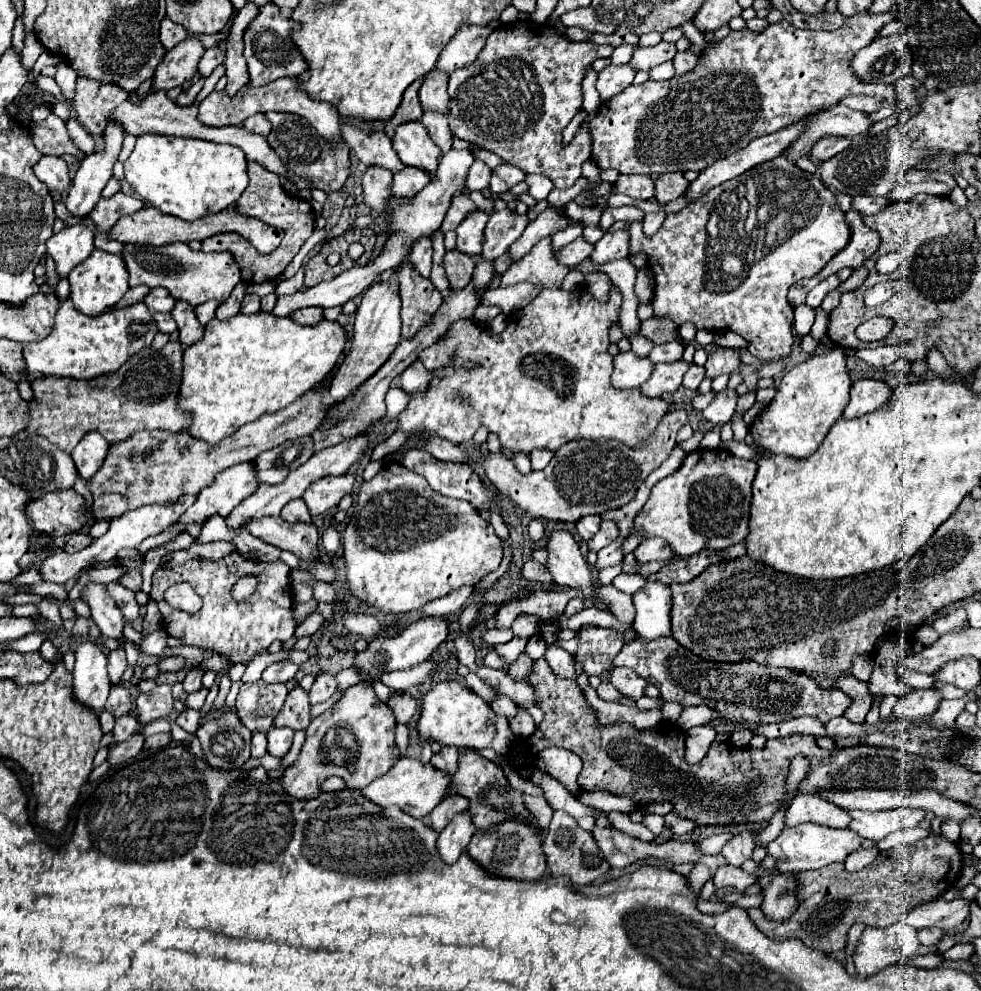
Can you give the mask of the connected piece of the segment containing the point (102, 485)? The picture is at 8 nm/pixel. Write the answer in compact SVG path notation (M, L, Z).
M306 392L290 406L274 414L264 414L260 420L242 426L232 436L220 440L218 446L210 446L204 440L196 440L184 432L168 438L166 434L158 436L154 438L152 448L138 448L140 454L136 454L136 442L134 446L130 446L128 440L124 440L122 444L110 444L102 468L90 480L86 480L86 488L90 492L96 492L92 502L94 518L112 520L114 516L120 516L126 510L134 510L138 506L168 504L170 500L178 500L182 494L198 494L202 488L212 484L214 476L224 468L254 460L254 456L282 444L284 440L312 434L316 428L328 428L330 422L326 422L326 414L334 406L336 400L328 392Z

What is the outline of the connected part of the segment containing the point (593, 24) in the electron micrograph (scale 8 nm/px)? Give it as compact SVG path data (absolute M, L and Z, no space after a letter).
M588 6L588 8L578 8L578 10L570 10L570 12L564 12L560 16L560 22L564 26L582 26L586 30L596 30L596 32L604 32L604 24L596 20L596 14L594 10Z

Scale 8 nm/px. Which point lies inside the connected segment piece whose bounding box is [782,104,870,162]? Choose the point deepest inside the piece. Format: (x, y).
(837, 121)

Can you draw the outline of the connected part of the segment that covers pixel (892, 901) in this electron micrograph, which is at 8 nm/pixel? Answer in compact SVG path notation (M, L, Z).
M928 836L920 842L880 852L874 864L860 872L846 872L844 864L836 862L826 868L792 874L798 878L798 908L790 918L782 922L766 920L760 908L750 908L748 916L766 936L774 940L798 938L808 948L832 954L844 948L846 932L854 922L884 928L904 920L906 912L918 902L936 900L958 878L962 870L960 856L960 848L944 836Z

